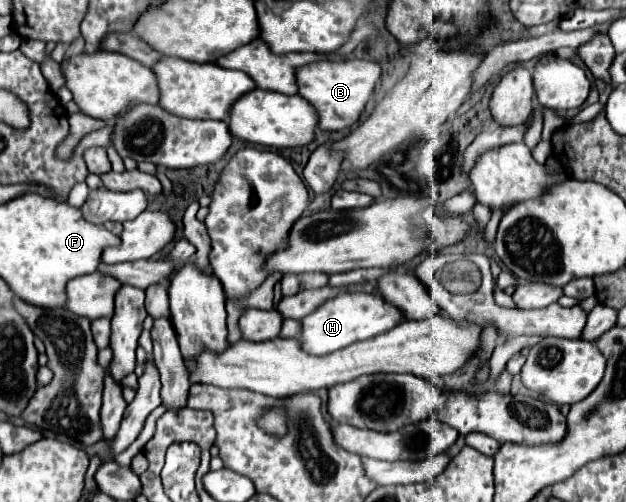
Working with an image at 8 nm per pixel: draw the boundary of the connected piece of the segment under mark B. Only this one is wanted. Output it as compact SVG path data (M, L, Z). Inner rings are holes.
M346 60L346 62L318 62L308 64L306 68L298 68L298 86L300 96L306 98L318 110L318 126L322 130L340 132L354 126L366 104L372 100L384 76L384 68L378 62L370 60Z

